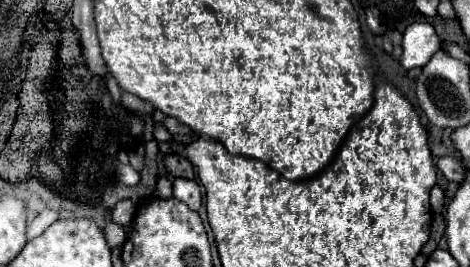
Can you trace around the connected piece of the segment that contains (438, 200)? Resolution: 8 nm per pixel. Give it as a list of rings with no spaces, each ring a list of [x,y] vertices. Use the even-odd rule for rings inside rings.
[[[438,186],[432,188],[432,192],[430,192],[430,204],[432,204],[432,212],[434,214],[442,214],[444,212],[444,206],[446,206],[444,192]]]

